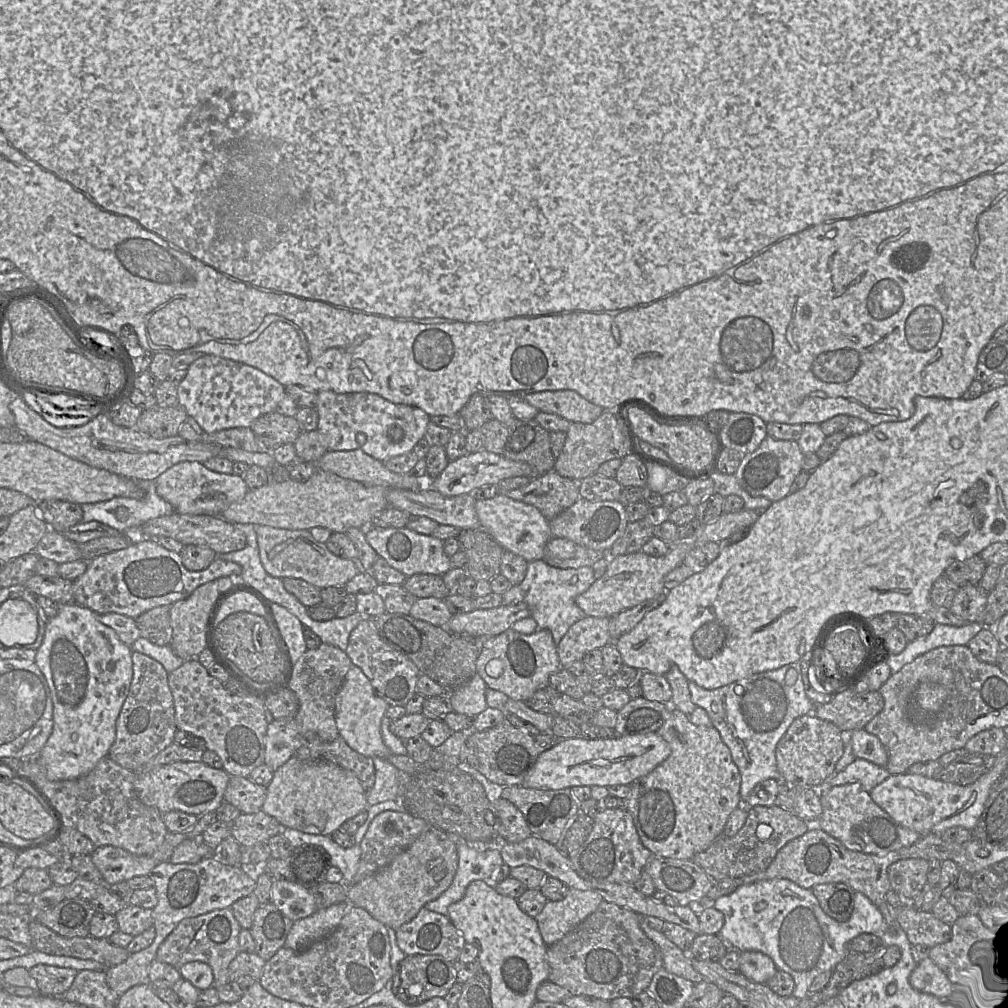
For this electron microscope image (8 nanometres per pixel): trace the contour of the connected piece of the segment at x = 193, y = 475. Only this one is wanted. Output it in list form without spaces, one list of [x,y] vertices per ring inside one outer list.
[[[200,462],[177,463],[155,480],[157,494],[168,502],[173,511],[186,515],[221,516],[233,503],[243,499],[249,490],[241,476],[211,471]]]

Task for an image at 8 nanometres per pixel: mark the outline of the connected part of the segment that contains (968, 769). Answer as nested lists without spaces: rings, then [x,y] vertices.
[[[970,753],[944,767],[938,779],[957,785],[969,785],[988,772],[996,757],[987,754]]]

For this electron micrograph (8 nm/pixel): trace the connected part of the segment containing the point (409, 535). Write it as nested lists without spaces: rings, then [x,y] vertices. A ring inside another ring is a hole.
[[[367,527],[365,537],[379,557],[382,557],[391,567],[400,571],[406,577],[414,574],[442,576],[451,568],[450,557],[444,552],[443,541],[432,535],[420,534],[407,527]]]

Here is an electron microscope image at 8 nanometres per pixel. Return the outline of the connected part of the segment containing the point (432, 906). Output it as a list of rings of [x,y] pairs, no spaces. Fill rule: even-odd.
[[[454,834],[446,835],[457,847],[457,870],[449,888],[424,906],[430,911],[445,916],[447,916],[448,907],[462,899],[472,881],[483,880],[495,888],[497,873],[504,864],[499,850],[474,849],[472,843],[466,843],[461,837]]]

